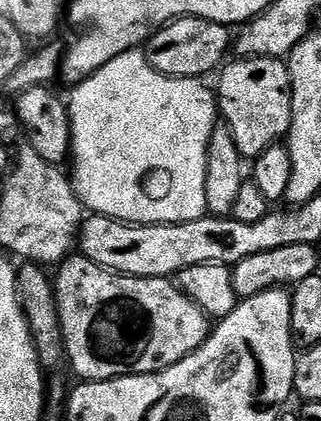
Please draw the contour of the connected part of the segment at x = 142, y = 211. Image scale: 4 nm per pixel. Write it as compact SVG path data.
M133 51L118 55L106 67L102 67L94 75L80 82L71 90L72 98L67 98L66 104L70 123L72 124L72 151L70 154L70 181L76 184L79 204L85 210L102 217L113 217L129 225L173 225L193 221L208 213L206 203L206 163L208 162L208 144L212 141L212 133L218 124L218 102L215 92L204 86L205 82L198 77L171 77L162 75L147 59L143 52Z

